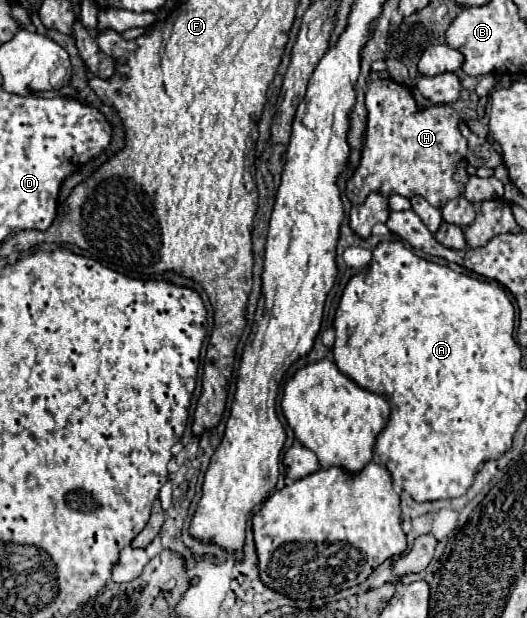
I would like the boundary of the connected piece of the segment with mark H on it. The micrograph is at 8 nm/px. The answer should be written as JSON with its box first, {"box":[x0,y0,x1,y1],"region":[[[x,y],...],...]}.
{"box":[346,78,468,208],"region":[[[386,78],[386,80],[372,80],[366,84],[366,110],[368,110],[368,122],[366,122],[360,164],[346,182],[346,196],[352,204],[364,202],[370,192],[380,192],[384,196],[400,194],[404,198],[422,196],[436,208],[442,208],[452,198],[462,196],[464,184],[468,180],[466,140],[458,130],[460,118],[452,106],[442,104],[442,106],[430,106],[424,112],[416,112],[416,104],[410,90]]]}

